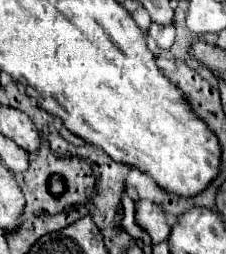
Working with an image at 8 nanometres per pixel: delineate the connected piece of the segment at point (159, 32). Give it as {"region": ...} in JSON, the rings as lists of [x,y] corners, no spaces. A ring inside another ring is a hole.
{"region":[[[175,21],[167,23],[167,25],[157,25],[157,23],[151,23],[149,31],[147,31],[161,49],[169,49],[173,39],[175,39]]]}

